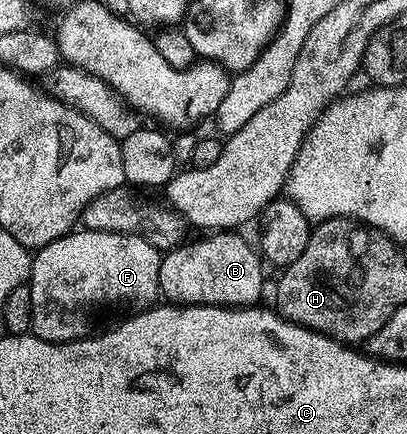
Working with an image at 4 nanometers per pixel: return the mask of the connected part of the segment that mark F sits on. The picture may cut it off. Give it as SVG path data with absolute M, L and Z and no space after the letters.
M82 229L81 234L70 232L59 240L36 251L31 258L28 285L32 289L32 333L48 342L75 342L86 337L93 326L93 314L112 306L133 306L134 311L148 310L158 301L159 264L163 254L138 234L116 234Z

